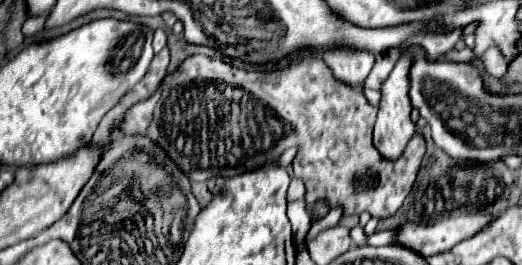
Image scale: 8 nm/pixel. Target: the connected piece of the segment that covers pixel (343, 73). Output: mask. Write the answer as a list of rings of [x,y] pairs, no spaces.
[[[355,48],[325,50],[323,60],[333,70],[335,78],[353,86],[361,86],[375,64],[375,56],[371,52],[355,50]]]

